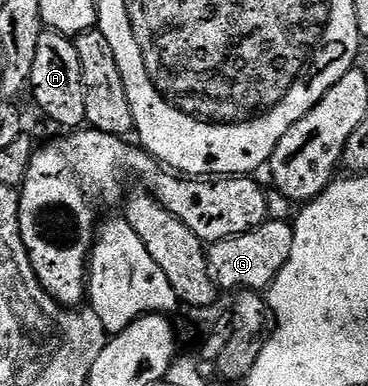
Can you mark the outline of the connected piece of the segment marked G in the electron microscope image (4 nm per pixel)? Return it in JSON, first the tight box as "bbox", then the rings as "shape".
{"bbox":[206,220,293,291],"shape":[[[266,220],[247,233],[224,241],[212,241],[206,250],[209,275],[220,290],[263,291],[270,286],[289,259],[289,251],[293,251],[293,228],[286,221]]]}

